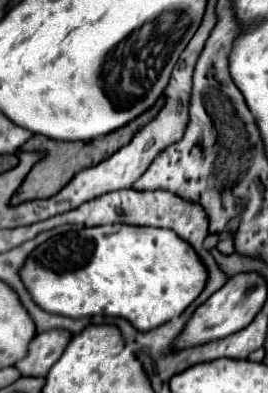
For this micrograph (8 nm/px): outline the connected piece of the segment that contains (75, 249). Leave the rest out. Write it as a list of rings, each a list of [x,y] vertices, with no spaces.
[[[111,224],[71,230],[61,236],[49,238],[45,244],[37,246],[27,258],[21,278],[29,288],[33,300],[47,312],[85,318],[85,316],[121,316],[127,318],[137,330],[153,330],[159,324],[179,316],[205,288],[207,268],[199,260],[195,248],[179,238],[167,228],[149,228],[149,226],[129,226],[129,224]]]

